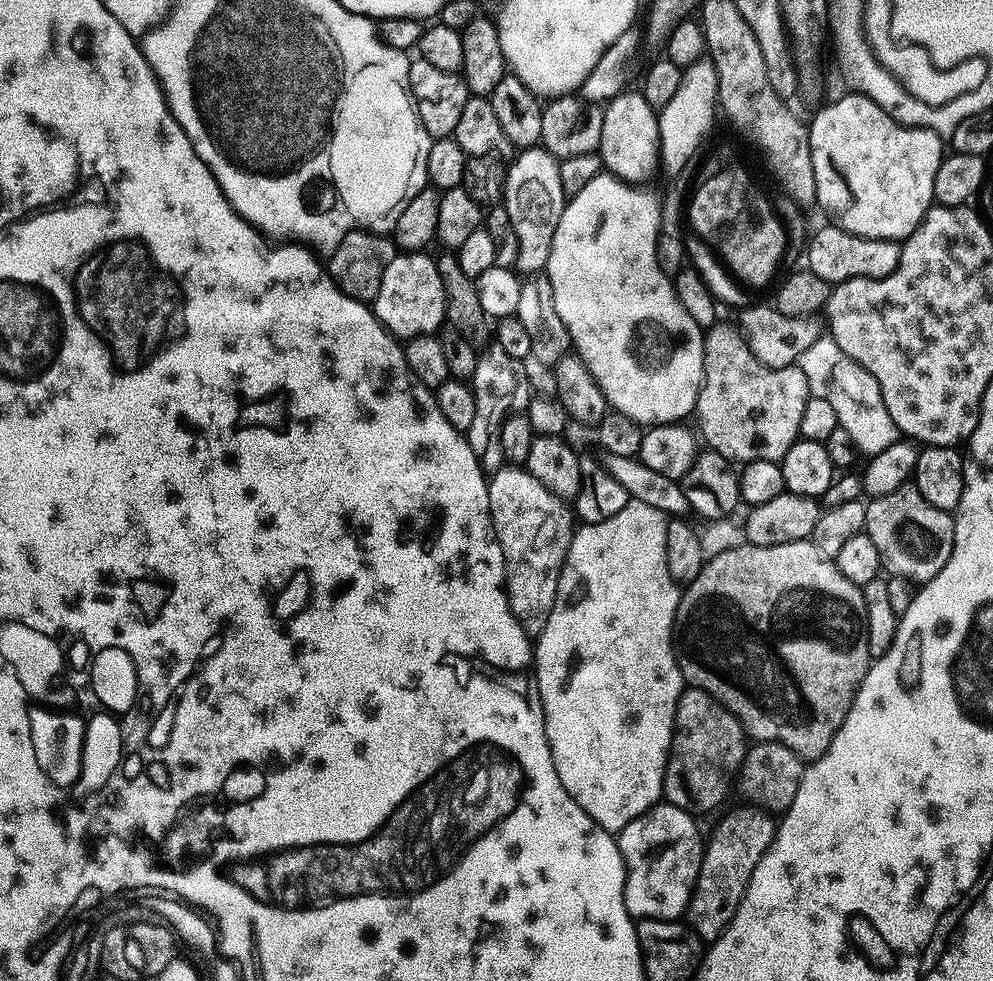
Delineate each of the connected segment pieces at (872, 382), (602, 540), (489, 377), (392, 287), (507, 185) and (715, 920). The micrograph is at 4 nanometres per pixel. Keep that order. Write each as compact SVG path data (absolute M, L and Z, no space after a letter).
M821 334L813 344L806 346L798 366L802 374L806 374L809 393L818 398L826 398L830 406L834 406L840 427L849 432L850 438L854 438L857 453L865 457L882 454L886 446L894 446L894 442L901 439L902 433L894 424L890 410L886 408L878 382L861 364L854 362L854 358L847 356L831 335Z
M629 499L628 504L618 510L618 514L602 522L577 527L572 533L572 541L558 578L554 610L550 610L546 630L542 630L542 634L534 640L534 683L540 691L544 725L558 778L562 778L562 786L566 786L570 798L574 798L574 802L578 802L578 806L582 806L582 810L586 810L586 814L598 822L598 826L613 834L618 834L631 820L661 803L664 771L668 765L668 754L672 750L672 733L676 730L676 707L686 687L685 678L680 672L678 652L674 647L674 625L682 588L674 578L670 578L670 570L666 566L667 529L668 520L663 512L635 499Z
M492 346L489 352L479 353L476 369L470 381L477 401L476 413L474 413L474 423L466 435L468 445L474 450L485 473L491 474L505 467L506 461L502 454L504 419L514 412L524 412L534 395L534 389L528 385L528 376L524 373L524 367L521 361L506 354L506 350L498 346Z
M401 251L386 266L386 274L382 274L382 286L378 286L378 294L371 301L370 307L380 319L381 324L401 341L408 341L411 336L427 336L435 333L446 320L446 297L442 278L438 274L438 266L427 251Z
M543 146L517 151L515 156L516 161L507 165L508 177L504 183L502 207L506 214L510 214L514 234L518 238L515 267L524 274L540 274L547 269L554 230L558 230L558 218L562 218L566 203L560 161Z
M759 806L744 807L748 808L736 808L726 813L717 822L712 837L707 837L704 846L704 857L686 913L688 927L704 942L716 940L730 926L746 894L754 866L758 866L762 854L776 836L778 824L773 813L765 812Z

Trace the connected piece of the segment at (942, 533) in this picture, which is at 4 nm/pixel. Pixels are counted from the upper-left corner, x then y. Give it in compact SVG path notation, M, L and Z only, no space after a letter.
M905 486L890 494L873 496L867 501L867 506L864 531L874 541L874 546L878 546L885 573L923 586L927 580L934 578L934 574L938 574L938 570L942 570L942 566L946 566L946 562L950 562L956 525L953 513L930 506L930 502L926 502L915 487Z

